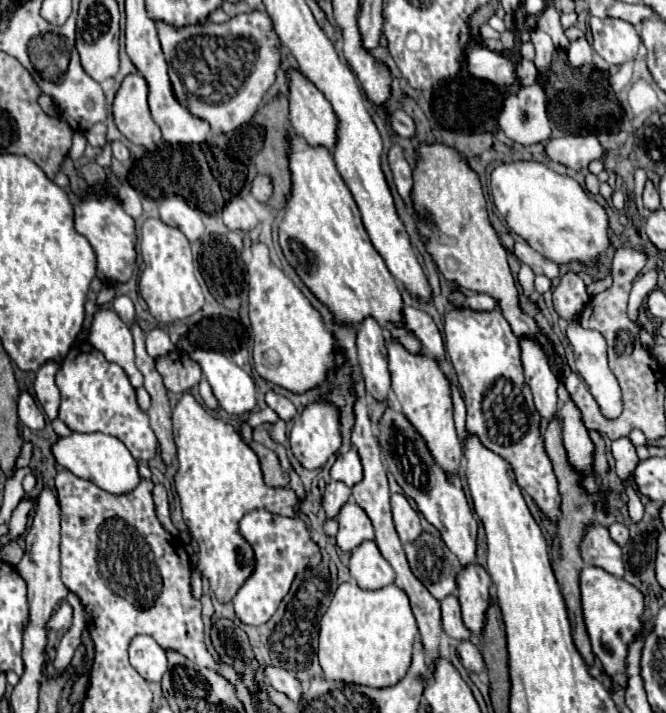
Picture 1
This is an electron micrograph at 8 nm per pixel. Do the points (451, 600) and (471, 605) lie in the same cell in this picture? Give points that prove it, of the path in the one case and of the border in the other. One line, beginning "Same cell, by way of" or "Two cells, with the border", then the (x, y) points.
Two cells, with the border (456, 593), (461, 605), (461, 614), (464, 625), (470, 630), (470, 633), (472, 633), (474, 640)

